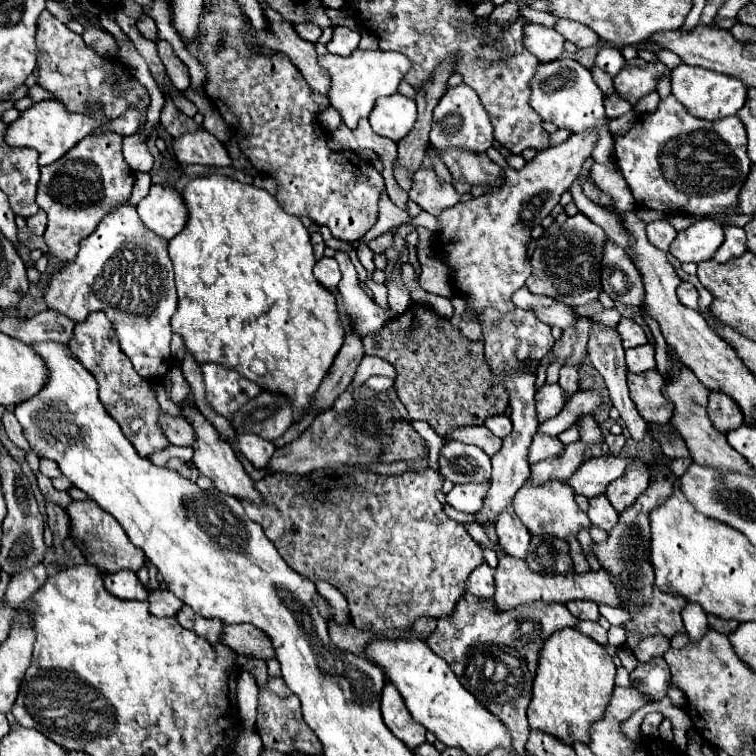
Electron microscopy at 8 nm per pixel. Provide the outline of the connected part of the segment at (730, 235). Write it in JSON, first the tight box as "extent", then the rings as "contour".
{"extent":[713,226,747,264],"contour":[[[725,226],[725,242],[719,246],[719,250],[713,254],[713,262],[717,264],[725,264],[731,258],[739,258],[743,256],[743,252],[747,250],[745,246],[745,230],[737,228],[737,226]]]}

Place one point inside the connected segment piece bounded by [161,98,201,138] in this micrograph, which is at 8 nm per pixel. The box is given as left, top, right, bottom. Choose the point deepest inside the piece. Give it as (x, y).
(175, 123)

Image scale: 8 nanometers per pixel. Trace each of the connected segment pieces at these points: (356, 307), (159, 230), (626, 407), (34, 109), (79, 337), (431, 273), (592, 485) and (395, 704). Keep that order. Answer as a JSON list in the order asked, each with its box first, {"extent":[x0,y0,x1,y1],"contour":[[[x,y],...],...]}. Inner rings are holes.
[{"extent":[335,252,389,338],"contour":[[[337,252],[335,260],[341,268],[341,282],[339,282],[339,294],[343,298],[343,308],[349,316],[349,326],[353,332],[357,332],[361,338],[367,336],[367,332],[381,332],[385,318],[389,318],[359,286],[357,270],[353,268],[349,256],[345,252]]]},{"extent":[137,182,187,240],"contour":[[[173,182],[153,184],[147,198],[137,206],[141,222],[163,240],[177,236],[187,222],[187,208]]]},{"extent":[587,318,647,440],"contour":[[[593,318],[589,320],[591,322],[591,332],[589,332],[589,344],[587,344],[587,352],[589,352],[589,360],[593,364],[593,368],[605,378],[605,384],[607,384],[607,390],[609,390],[609,398],[613,402],[613,406],[619,410],[621,414],[621,420],[625,420],[627,424],[627,432],[631,438],[635,440],[641,440],[647,432],[647,422],[639,416],[631,396],[629,396],[629,388],[627,388],[627,366],[625,366],[625,350],[621,346],[621,336],[615,328],[609,328],[609,326],[603,326],[599,322],[595,322]]]},{"extent":[5,100,109,166],"contour":[[[59,100],[37,102],[29,110],[21,112],[21,116],[15,122],[9,124],[7,134],[5,134],[5,142],[9,146],[21,146],[21,148],[27,146],[27,148],[37,150],[39,152],[39,166],[47,166],[47,164],[53,164],[55,160],[59,160],[61,156],[65,156],[79,140],[93,134],[97,128],[101,128],[107,122],[109,120],[93,120],[91,116],[69,112],[65,108],[65,104],[61,104]]]},{"extent":[69,312,169,458],"contour":[[[95,312],[85,322],[75,324],[75,332],[69,342],[69,348],[77,356],[77,360],[95,376],[99,384],[99,398],[105,410],[109,412],[109,416],[113,416],[119,422],[123,434],[135,446],[139,456],[147,458],[149,454],[167,448],[169,440],[165,440],[165,434],[157,424],[161,408],[155,398],[155,392],[149,388],[149,382],[133,370],[129,358],[121,352],[117,344],[117,336],[113,332],[113,324],[107,320],[107,316]]]},{"extent":[415,226,453,298],"contour":[[[415,226],[415,230],[419,234],[419,246],[417,246],[417,258],[419,258],[419,264],[421,264],[419,284],[427,292],[451,298],[453,290],[447,284],[447,280],[449,280],[447,278],[447,266],[433,252],[433,240],[435,240],[433,232],[423,228],[423,226]]]},{"extent":[569,456,639,498],"contour":[[[599,456],[599,458],[591,458],[587,462],[583,462],[577,472],[569,478],[569,486],[577,492],[583,494],[587,498],[599,496],[607,490],[607,486],[625,476],[627,466],[633,464],[639,456]]]},{"extent":[381,682,427,750],"contour":[[[391,682],[385,684],[383,696],[381,696],[381,714],[385,720],[385,726],[407,744],[409,750],[415,750],[425,742],[427,730],[409,716],[409,710],[405,708],[405,702],[401,700],[401,694],[397,688],[393,688]]]}]

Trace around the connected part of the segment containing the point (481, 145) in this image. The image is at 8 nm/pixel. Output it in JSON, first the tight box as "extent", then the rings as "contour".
{"extent":[431,84,493,152],"contour":[[[459,84],[449,88],[439,104],[433,110],[431,124],[431,144],[439,150],[469,150],[469,152],[485,152],[493,146],[493,126],[491,120],[473,88],[467,84]]]}

